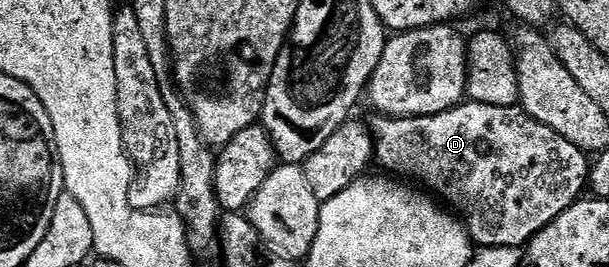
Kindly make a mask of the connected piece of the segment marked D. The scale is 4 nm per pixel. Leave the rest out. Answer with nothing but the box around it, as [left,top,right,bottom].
[369,101,589,249]

